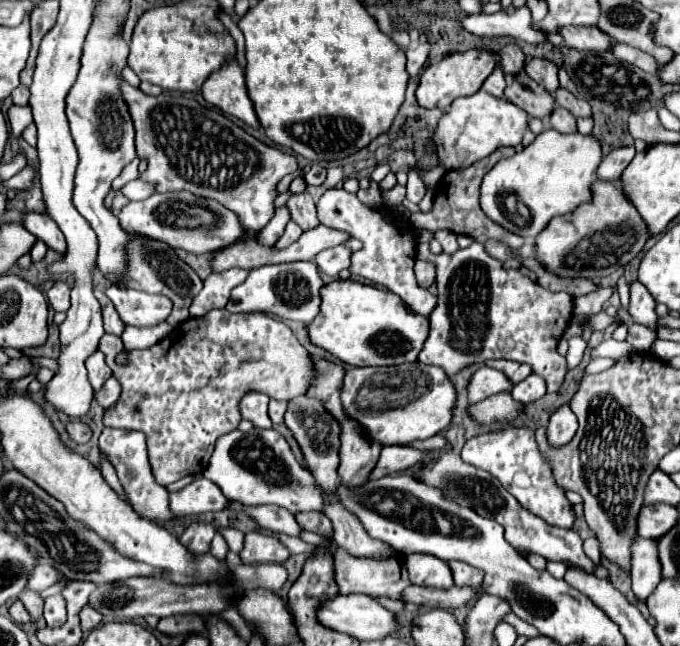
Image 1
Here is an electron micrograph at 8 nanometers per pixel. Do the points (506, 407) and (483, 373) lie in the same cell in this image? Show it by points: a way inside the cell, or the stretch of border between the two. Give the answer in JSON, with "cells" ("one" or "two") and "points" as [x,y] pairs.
{"cells":"two","points":[[471,404],[476,404],[477,402],[483,401],[485,398],[492,397],[492,395],[497,395],[498,393],[503,393],[505,391],[511,392]]}

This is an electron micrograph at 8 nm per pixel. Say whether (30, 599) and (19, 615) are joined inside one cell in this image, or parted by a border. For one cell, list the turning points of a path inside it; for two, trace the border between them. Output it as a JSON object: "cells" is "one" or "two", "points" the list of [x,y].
{"cells":"two","points":[[18,599],[23,603],[23,606],[26,608],[26,611],[28,611],[28,613],[30,614],[31,621]]}

